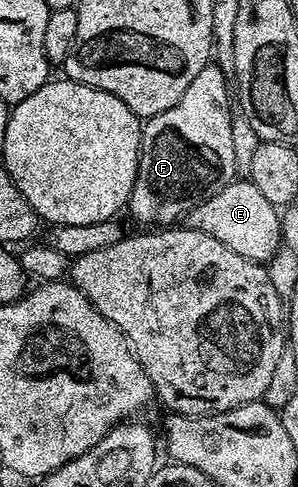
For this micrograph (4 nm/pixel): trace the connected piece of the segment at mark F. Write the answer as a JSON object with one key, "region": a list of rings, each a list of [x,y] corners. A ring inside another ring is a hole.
{"region":[[[209,64],[197,72],[197,77],[185,88],[185,93],[173,108],[157,116],[146,119],[141,126],[141,145],[139,147],[139,175],[135,177],[129,211],[143,228],[171,228],[178,220],[186,219],[187,213],[197,204],[209,200],[221,188],[236,181],[233,152],[233,94],[227,91],[229,78],[216,64]]]}

